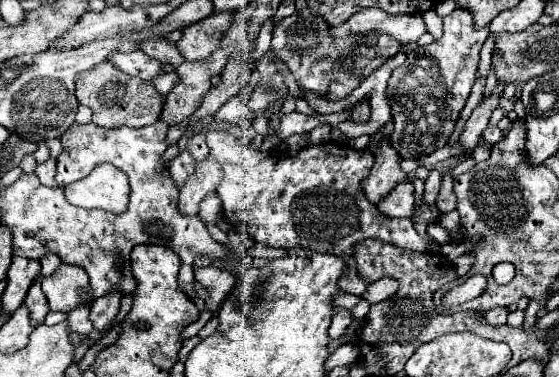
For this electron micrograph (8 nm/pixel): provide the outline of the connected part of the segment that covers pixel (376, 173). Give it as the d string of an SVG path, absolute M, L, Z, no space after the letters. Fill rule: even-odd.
M387 135L379 143L379 147L371 145L369 149L371 149L371 153L375 153L375 165L373 165L367 181L361 181L361 189L365 191L369 201L373 201L373 205L377 205L381 201L381 197L385 197L389 191L393 191L393 187L401 179L405 179L405 173L399 167L399 155L389 145Z

